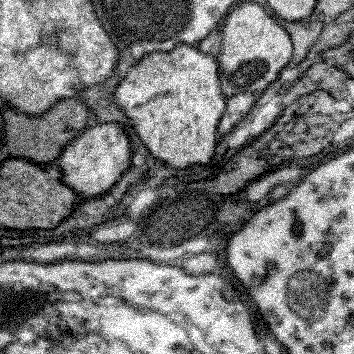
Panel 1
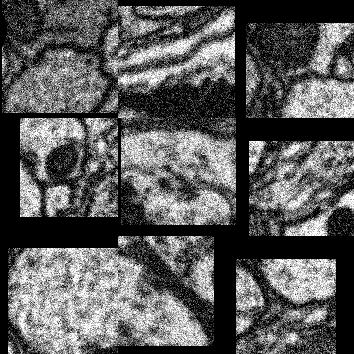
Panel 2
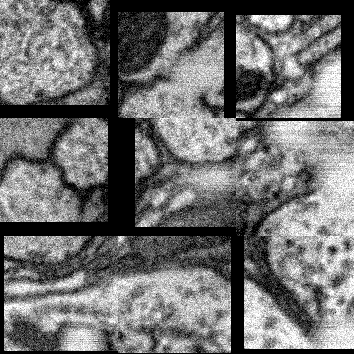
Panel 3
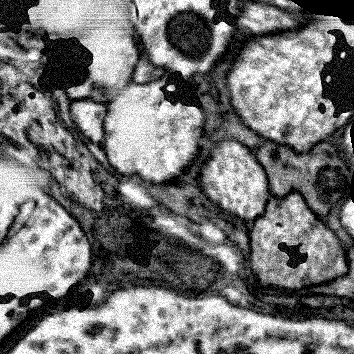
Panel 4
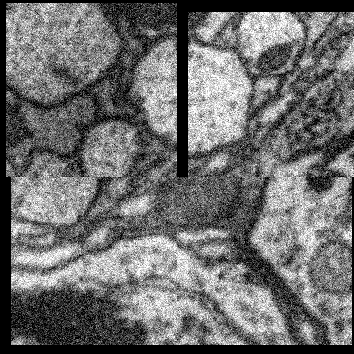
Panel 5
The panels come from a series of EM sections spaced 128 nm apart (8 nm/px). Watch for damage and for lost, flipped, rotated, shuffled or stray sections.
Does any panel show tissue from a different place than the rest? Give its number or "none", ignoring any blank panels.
none

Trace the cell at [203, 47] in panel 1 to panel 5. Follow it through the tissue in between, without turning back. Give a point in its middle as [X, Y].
[228, 40]

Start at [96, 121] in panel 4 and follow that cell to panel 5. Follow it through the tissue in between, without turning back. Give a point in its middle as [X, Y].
[265, 87]

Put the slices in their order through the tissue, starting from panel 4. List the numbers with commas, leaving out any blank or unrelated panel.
4, 3, 2, 5, 1

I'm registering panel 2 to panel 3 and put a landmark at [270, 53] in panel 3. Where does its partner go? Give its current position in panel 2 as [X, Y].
[81, 124]

